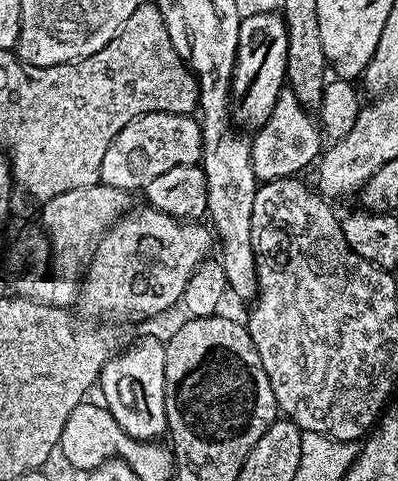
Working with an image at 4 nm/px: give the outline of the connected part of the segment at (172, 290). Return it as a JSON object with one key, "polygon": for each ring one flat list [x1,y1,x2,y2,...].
{"polygon":[[142,209,128,210,103,233,102,240,97,244,95,255,87,265,87,273,83,275,77,299,78,313,84,319,143,318,146,314,163,314,170,306,178,302,180,305,184,301,185,284,189,276,193,276,202,262,208,261,210,254,207,253,213,250,213,234,206,225,203,227,199,222,179,222,173,216,165,216,165,212]]}

